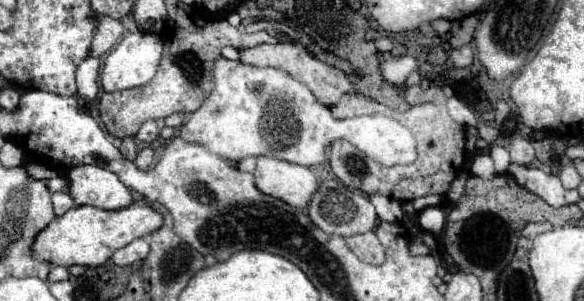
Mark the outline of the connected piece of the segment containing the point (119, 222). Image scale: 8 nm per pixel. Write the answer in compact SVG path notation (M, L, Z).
M132 202L126 208L120 210L100 210L96 206L78 206L70 208L64 216L50 222L48 228L44 228L32 246L34 258L48 260L52 264L60 266L104 266L112 254L126 244L130 244L136 238L144 238L156 230L160 230L160 224L164 224L164 216L156 212L148 204Z

